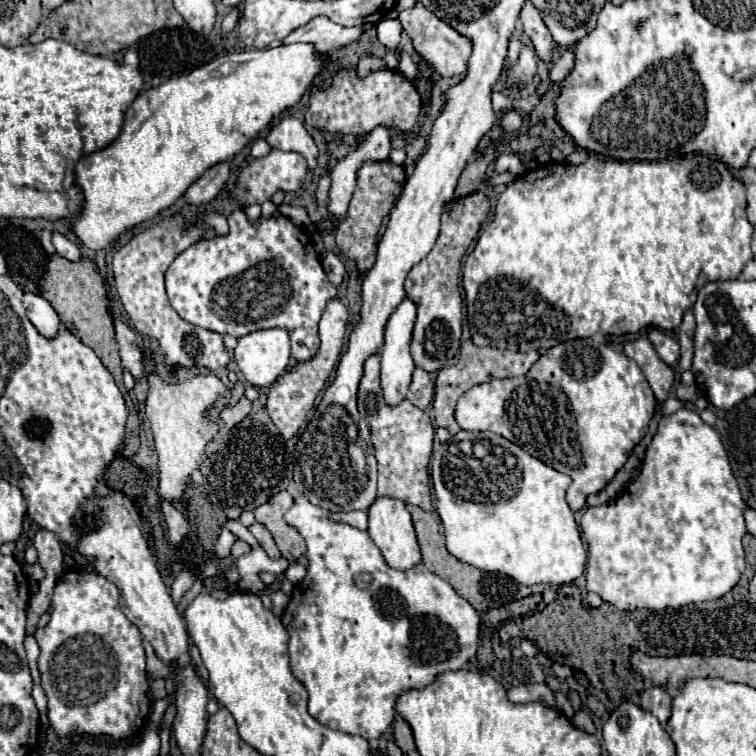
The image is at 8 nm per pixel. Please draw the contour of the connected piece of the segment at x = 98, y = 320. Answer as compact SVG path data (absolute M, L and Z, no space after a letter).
M55 254L49 258L47 264L47 272L43 278L43 286L41 286L41 294L51 302L51 306L55 308L55 312L59 314L61 322L65 324L67 330L71 330L81 342L85 342L105 364L105 368L113 374L125 402L129 408L129 424L123 436L125 442L125 450L123 454L127 458L131 458L133 454L137 454L139 450L139 420L137 420L137 408L127 392L127 388L123 386L121 380L121 358L119 358L119 344L115 340L115 328L113 328L113 318L111 318L111 308L109 308L109 298L107 298L107 290L105 290L105 282L95 266L95 262L83 258L79 262L69 262L67 258Z

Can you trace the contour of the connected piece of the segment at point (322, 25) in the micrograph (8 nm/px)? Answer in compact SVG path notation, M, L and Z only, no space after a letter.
M317 16L309 24L297 28L293 34L289 34L283 40L283 46L289 46L293 42L305 42L305 44L313 44L315 52L325 56L333 50L341 50L341 48L349 46L351 42L355 42L361 36L361 32L363 32L363 26L345 28L345 26L331 22L327 16Z

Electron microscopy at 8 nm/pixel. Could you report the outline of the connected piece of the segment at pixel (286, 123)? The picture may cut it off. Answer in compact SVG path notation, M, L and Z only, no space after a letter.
M285 116L279 120L279 124L275 124L269 134L265 136L265 140L269 142L269 146L279 148L279 150L293 150L305 156L309 170L317 168L317 146L313 142L313 138L309 136L309 132L305 130L303 122L293 118L293 116Z

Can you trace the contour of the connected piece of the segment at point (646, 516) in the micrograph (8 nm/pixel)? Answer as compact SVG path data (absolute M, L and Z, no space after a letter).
M689 408L663 416L645 452L639 476L619 500L597 508L585 508L581 516L579 526L589 552L589 568L585 572L587 590L599 594L619 610L649 608L661 612L721 598L737 584L745 570L745 506L719 434Z

